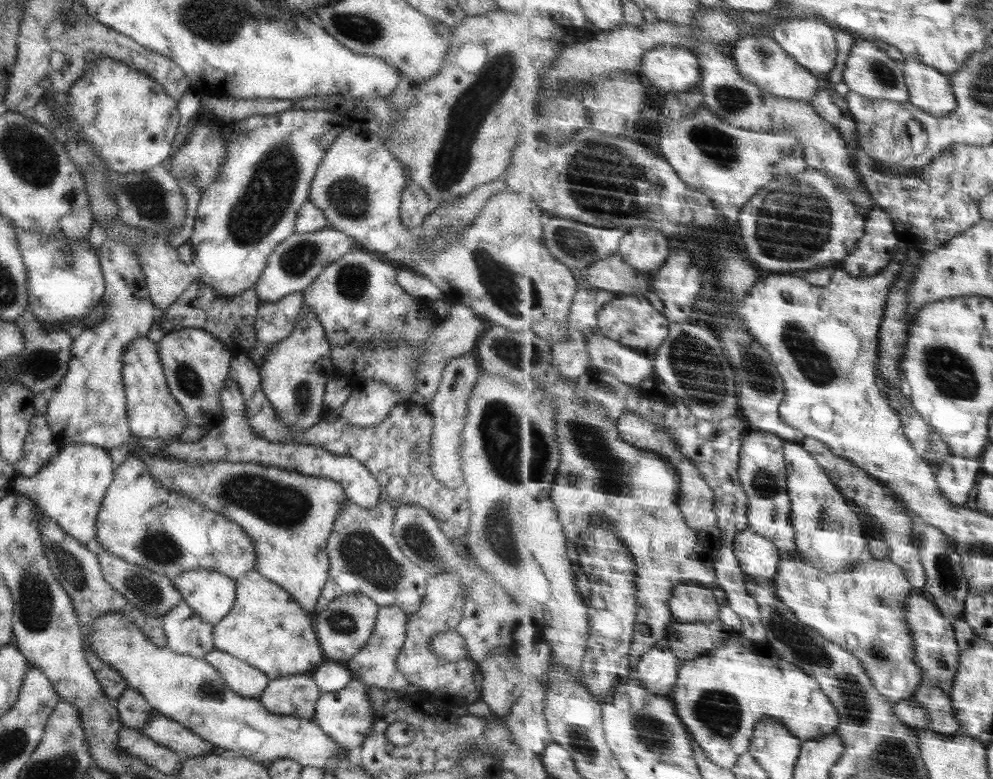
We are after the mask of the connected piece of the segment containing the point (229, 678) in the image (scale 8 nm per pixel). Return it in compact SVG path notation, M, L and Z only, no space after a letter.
M216 648L205 654L204 660L220 673L233 692L242 697L259 700L270 682L255 666Z

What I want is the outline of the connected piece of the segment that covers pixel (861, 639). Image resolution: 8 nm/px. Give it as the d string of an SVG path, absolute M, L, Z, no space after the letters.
M798 556L782 562L774 590L784 603L796 611L796 617L802 622L861 658L878 690L894 704L898 704L914 696L926 678L924 667L916 661L914 631L907 617L908 600L914 588L907 571L890 559L880 561L868 556L851 570L832 574Z

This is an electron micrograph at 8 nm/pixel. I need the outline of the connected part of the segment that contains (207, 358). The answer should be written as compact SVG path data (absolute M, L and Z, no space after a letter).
M181 328L164 335L157 342L158 358L166 377L170 394L184 409L190 424L212 430L222 420L220 392L229 378L232 351L226 343L203 328Z

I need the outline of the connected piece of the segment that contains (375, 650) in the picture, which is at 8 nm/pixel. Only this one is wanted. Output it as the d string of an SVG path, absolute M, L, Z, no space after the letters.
M397 606L379 607L376 626L368 642L358 654L349 658L345 665L354 674L354 678L365 682L369 687L388 690L405 690L409 684L406 677L398 670L396 658L406 638L407 614Z

